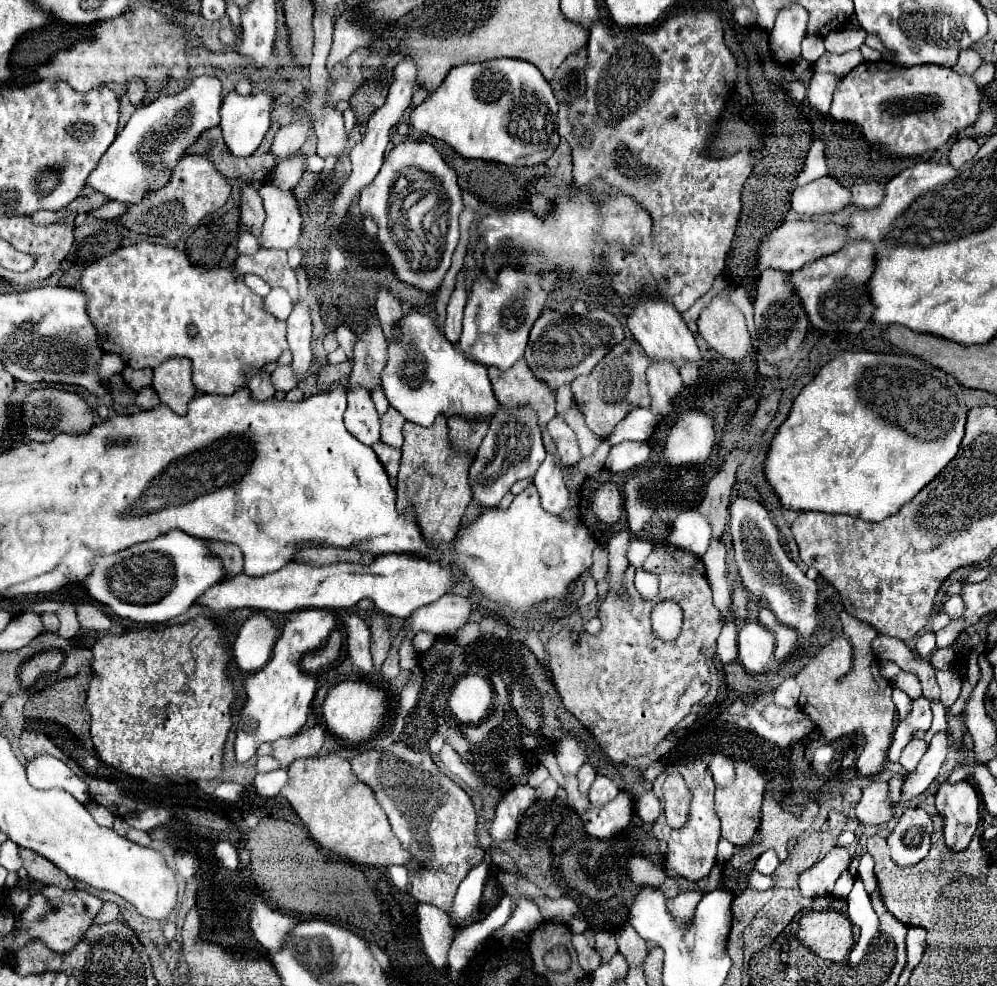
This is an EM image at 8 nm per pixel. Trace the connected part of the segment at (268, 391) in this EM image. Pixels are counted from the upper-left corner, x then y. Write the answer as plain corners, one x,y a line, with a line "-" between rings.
260,370
256,372
250,380
248,380
248,390
252,390
252,396
256,400
268,400
276,394
276,388
270,380
270,372
268,370

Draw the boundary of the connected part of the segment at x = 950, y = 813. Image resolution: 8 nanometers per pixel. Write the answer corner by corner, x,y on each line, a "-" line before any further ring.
966,780
956,782
956,784
942,782
936,792
936,810
944,818
944,840
946,840
948,848
964,850
970,844
970,840
976,832
976,826
978,826
978,818
980,818
980,812
978,812
980,798
978,798
976,788

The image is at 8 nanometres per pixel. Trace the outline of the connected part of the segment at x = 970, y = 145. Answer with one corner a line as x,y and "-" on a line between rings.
960,138
950,150
950,164
954,168
960,168
964,162
972,160
978,154
978,142
974,138

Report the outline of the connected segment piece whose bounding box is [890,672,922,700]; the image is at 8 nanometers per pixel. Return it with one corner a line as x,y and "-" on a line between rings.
900,672
900,674
898,674
894,680
890,680
890,682
892,682
892,686
904,690
912,700
916,700
916,698
922,696
920,682
918,682
918,678
916,678
914,674
910,674
910,672

